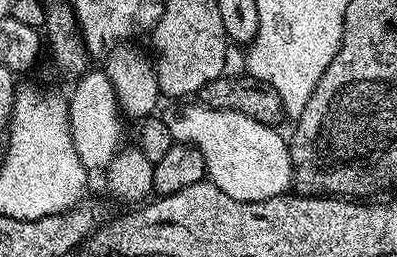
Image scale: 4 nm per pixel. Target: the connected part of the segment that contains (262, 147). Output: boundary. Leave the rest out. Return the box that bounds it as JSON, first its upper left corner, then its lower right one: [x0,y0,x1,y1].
[160,103,294,202]

